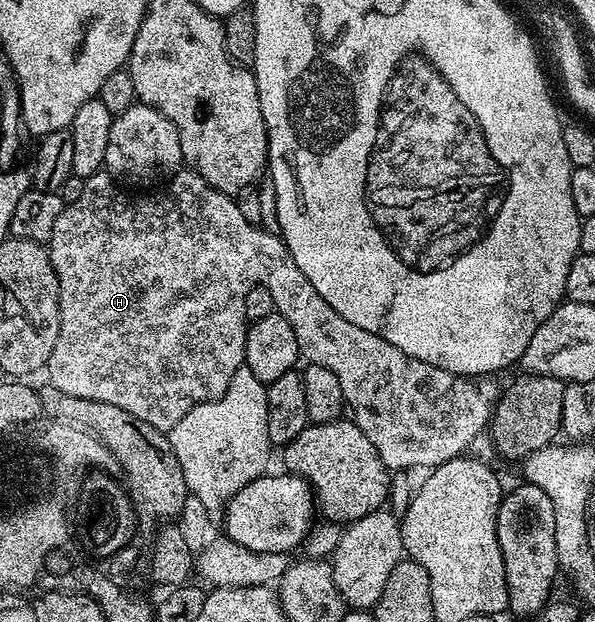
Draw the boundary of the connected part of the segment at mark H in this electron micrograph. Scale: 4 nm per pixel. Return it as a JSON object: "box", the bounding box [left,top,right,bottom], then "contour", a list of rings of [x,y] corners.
{"box":[45,170,501,470],"contour":[[[100,170],[96,172],[95,175],[86,177],[85,190],[81,190],[81,198],[77,198],[77,202],[66,205],[61,214],[61,218],[57,218],[57,223],[53,225],[53,234],[49,241],[49,251],[51,253],[51,261],[53,262],[53,270],[57,274],[57,282],[59,283],[59,329],[57,330],[57,346],[53,346],[53,354],[49,354],[45,369],[45,375],[51,379],[48,380],[50,387],[61,390],[73,398],[85,398],[93,402],[109,402],[109,406],[121,406],[121,410],[133,414],[133,418],[141,418],[141,422],[149,422],[149,426],[155,427],[156,430],[166,434],[170,433],[171,428],[177,426],[177,422],[181,422],[181,418],[185,418],[185,414],[189,414],[189,410],[193,410],[193,406],[221,398],[225,394],[225,390],[231,385],[231,379],[237,367],[237,361],[235,361],[235,356],[237,360],[237,341],[241,336],[241,328],[239,332],[241,301],[243,295],[245,295],[249,289],[260,284],[261,286],[265,286],[265,290],[269,290],[269,294],[273,294],[275,311],[283,315],[285,322],[289,322],[289,326],[293,326],[293,334],[297,334],[297,346],[299,347],[300,357],[302,357],[307,364],[325,366],[325,370],[333,370],[333,375],[336,376],[337,382],[341,382],[341,394],[343,395],[346,407],[349,409],[350,419],[355,421],[356,426],[361,430],[361,434],[365,434],[365,438],[369,438],[369,442],[373,442],[373,450],[377,450],[381,462],[388,470],[396,470],[395,468],[423,468],[422,470],[430,470],[436,468],[439,464],[444,464],[453,458],[464,455],[464,453],[468,451],[467,447],[478,438],[482,430],[484,433],[484,430],[490,425],[495,401],[498,400],[501,395],[500,385],[497,386],[491,381],[494,379],[479,378],[474,380],[469,376],[454,376],[449,370],[441,370],[437,366],[429,366],[425,362],[421,362],[421,358],[409,358],[409,354],[397,350],[397,346],[389,346],[389,342],[385,342],[385,338],[377,338],[377,334],[369,334],[369,330],[361,330],[361,326],[353,326],[353,322],[345,322],[345,318],[341,318],[341,314],[337,314],[337,310],[333,310],[333,306],[329,306],[329,302],[325,302],[325,298],[321,298],[321,294],[317,294],[317,290],[313,290],[313,282],[309,282],[309,278],[305,278],[305,274],[301,274],[301,270],[297,270],[297,262],[293,262],[293,258],[289,254],[289,250],[283,244],[282,239],[280,239],[278,235],[267,232],[266,229],[260,227],[258,224],[247,222],[244,215],[241,214],[241,210],[238,209],[237,199],[225,195],[224,192],[218,192],[216,188],[211,188],[209,182],[205,182],[205,178],[201,178],[201,174],[197,174],[190,170],[180,170],[177,175],[172,176],[170,180],[166,181],[165,187],[159,191],[156,191],[154,194],[135,194],[139,196],[130,196],[130,194],[127,193],[130,191],[120,190],[117,187],[116,181],[108,176],[106,171]]]}

